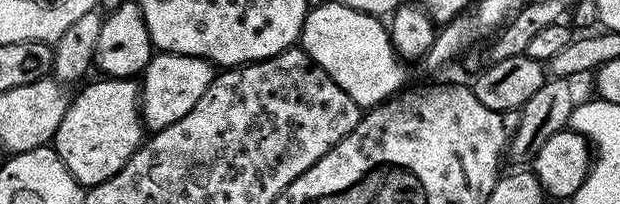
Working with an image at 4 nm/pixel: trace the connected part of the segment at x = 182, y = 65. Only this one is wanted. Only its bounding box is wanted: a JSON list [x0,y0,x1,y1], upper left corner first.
[139,53,217,133]

